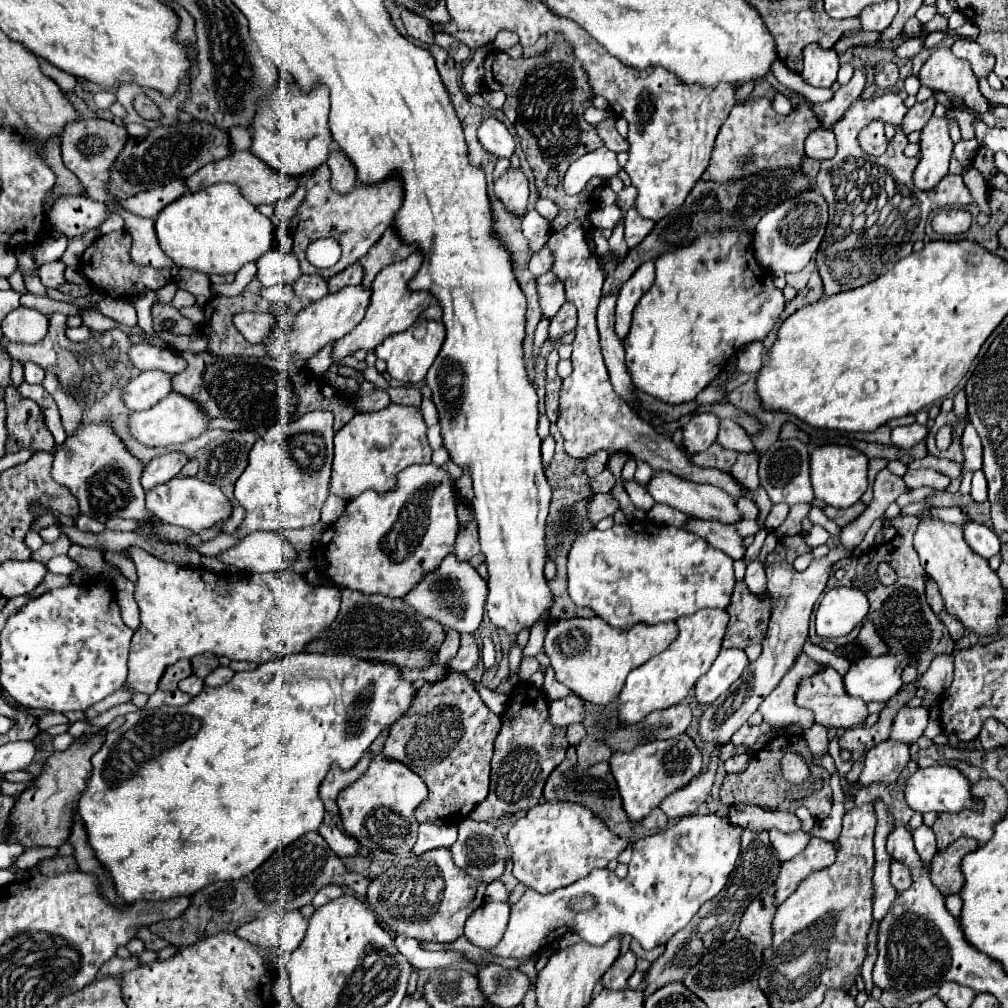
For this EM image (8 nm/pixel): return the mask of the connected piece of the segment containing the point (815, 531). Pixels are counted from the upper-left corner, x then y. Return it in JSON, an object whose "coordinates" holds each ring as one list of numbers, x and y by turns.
{"coordinates":[[814,525,809,532,804,535,805,543,812,547,823,545,829,539,830,534,821,526]]}

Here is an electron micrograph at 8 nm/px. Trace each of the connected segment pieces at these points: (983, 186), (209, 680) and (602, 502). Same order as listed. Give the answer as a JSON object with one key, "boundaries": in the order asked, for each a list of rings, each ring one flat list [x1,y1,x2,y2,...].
{"boundaries":[[[972,166,963,170,962,177,973,199,978,204,980,212,990,217,991,211,986,199,988,189,987,181,983,178,982,174]],[[219,666,217,670,213,670,203,682,205,682,205,686,211,686,211,688,215,688,215,686,221,686,221,684,225,684,225,682,229,682,231,678,233,678,233,670,231,668,223,668,223,666]],[[595,494,591,498,589,514,591,514,591,522,595,524,607,516,613,516,617,510,619,510,619,502,611,498,611,494]]]}

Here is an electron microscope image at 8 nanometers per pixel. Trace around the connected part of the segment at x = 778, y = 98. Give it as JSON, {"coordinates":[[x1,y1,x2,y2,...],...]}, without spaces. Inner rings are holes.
{"coordinates":[[777,92,775,98,773,98,773,110,779,112,779,114,789,114,789,112,793,112,795,108,791,106,791,102,789,102,781,92]]}

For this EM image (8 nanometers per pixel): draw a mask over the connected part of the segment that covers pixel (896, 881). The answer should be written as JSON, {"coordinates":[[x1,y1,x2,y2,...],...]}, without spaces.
{"coordinates":[[891,862,891,884,895,890,907,890,907,886,911,884,911,874,907,870,907,866,903,866,901,862]]}

